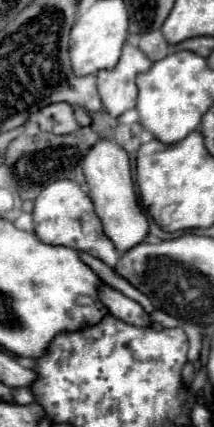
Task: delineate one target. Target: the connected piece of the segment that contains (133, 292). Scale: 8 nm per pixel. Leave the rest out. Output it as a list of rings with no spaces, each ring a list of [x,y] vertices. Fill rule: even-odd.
[[[79,253],[81,255],[81,259],[107,283],[107,285],[111,285],[111,287],[115,287],[117,291],[121,291],[123,295],[127,295],[129,299],[133,299],[133,301],[137,301],[137,303],[141,303],[143,305],[143,309],[147,311],[147,313],[153,313],[155,311],[155,307],[151,305],[151,301],[149,301],[149,297],[147,295],[143,295],[137,287],[133,287],[131,283],[127,283],[127,279],[123,279],[115,269],[111,269],[111,267],[107,267],[101,259],[95,259],[95,257],[91,257],[91,255],[87,255],[87,253]]]

